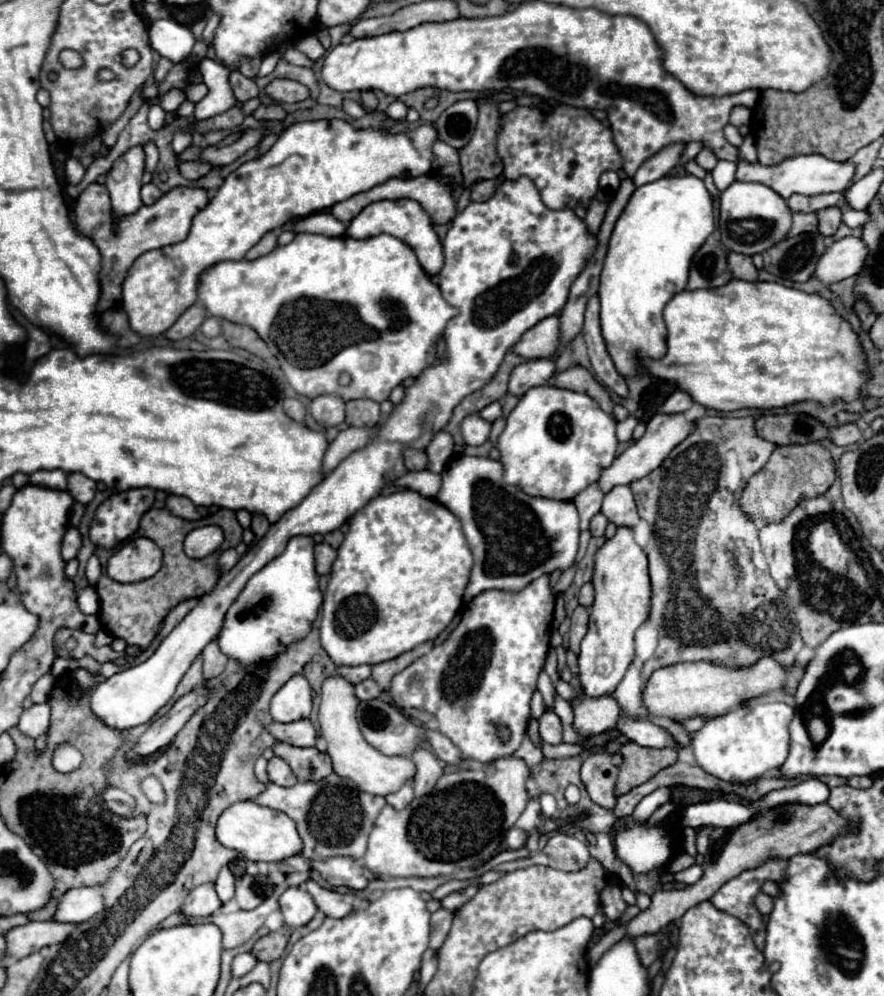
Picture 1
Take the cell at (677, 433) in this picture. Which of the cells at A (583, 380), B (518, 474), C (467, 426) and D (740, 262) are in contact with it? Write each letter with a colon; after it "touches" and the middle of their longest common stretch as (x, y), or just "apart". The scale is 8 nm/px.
A: apart
B: touches (607, 466)
C: apart
D: apart

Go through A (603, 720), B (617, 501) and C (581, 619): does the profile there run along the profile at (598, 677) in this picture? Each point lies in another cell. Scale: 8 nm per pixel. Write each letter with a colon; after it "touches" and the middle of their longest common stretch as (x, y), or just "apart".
A: touches (593, 697)
B: touches (626, 526)
C: touches (586, 631)

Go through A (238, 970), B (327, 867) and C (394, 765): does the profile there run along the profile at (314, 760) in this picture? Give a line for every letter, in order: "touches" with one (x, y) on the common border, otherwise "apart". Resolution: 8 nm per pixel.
A: apart
B: apart
C: touches (330, 759)

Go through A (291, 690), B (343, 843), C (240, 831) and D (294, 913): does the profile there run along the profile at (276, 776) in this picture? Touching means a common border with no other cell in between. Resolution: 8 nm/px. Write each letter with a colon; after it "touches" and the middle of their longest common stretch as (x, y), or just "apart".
A: apart
B: touches (283, 786)
C: apart
D: apart

